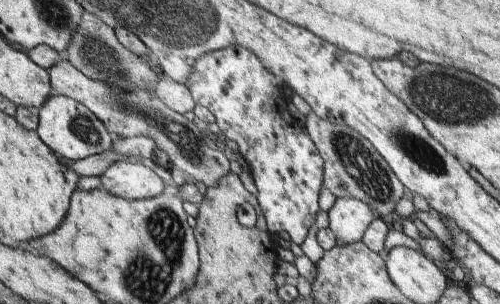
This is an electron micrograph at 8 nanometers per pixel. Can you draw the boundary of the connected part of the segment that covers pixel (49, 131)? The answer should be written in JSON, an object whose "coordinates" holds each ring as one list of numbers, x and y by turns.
{"coordinates":[[51,93,43,102,39,108,38,126,35,130,45,145,62,160,70,163,113,148,113,136,99,118,85,105,64,95]]}

